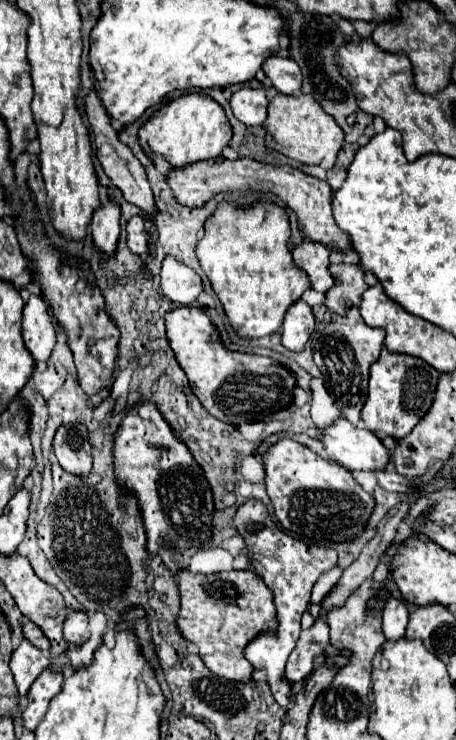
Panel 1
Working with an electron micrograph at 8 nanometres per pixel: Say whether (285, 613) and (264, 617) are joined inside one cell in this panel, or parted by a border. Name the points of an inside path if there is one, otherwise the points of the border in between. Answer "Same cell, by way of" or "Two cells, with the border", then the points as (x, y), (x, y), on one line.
Two cells, with the border (252, 570), (272, 591), (277, 620), (277, 625), (275, 625), (274, 629), (260, 632), (244, 648), (244, 658), (255, 669)

